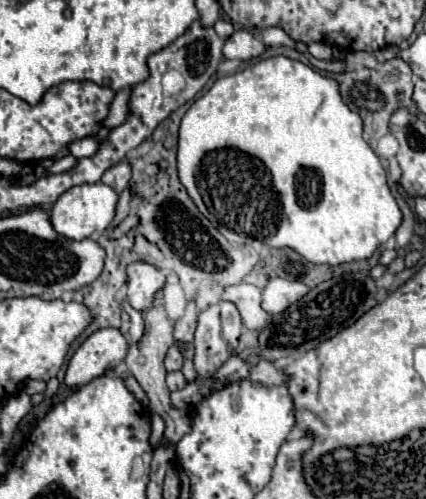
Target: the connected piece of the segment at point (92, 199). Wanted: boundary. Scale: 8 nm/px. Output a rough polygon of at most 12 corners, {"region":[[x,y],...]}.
{"region":[[102,182],[66,190],[50,210],[70,240],[104,232],[118,192]]}

